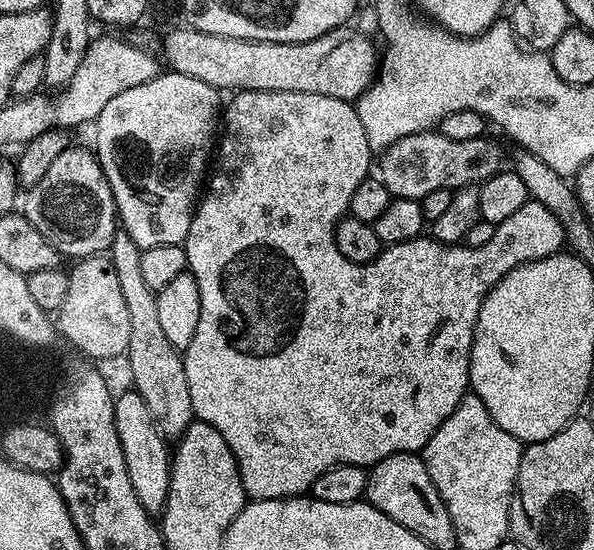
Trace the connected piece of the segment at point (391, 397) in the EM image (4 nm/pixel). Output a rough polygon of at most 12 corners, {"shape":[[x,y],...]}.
{"shape":[[240,90],[194,207],[195,418],[251,500],[419,454],[560,253],[337,252],[354,105]]}

